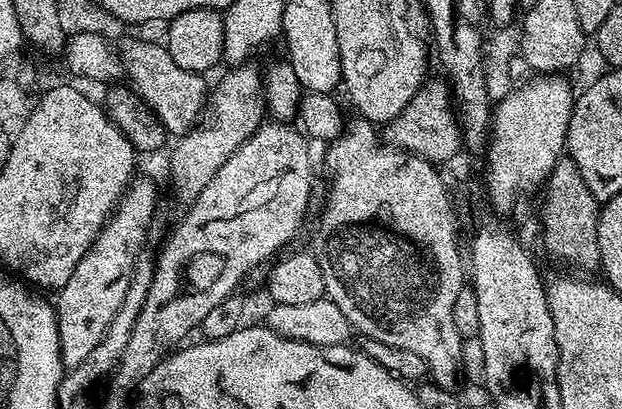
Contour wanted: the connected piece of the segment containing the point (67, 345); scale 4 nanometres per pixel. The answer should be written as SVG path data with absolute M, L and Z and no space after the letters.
M136 176L73 275L69 275L69 283L57 290L59 298L53 301L53 308L61 359L67 369L77 367L109 331L109 323L113 323L113 315L117 315L117 307L121 307L125 291L129 291L135 264L146 246L147 228L154 217L155 185L147 177Z

